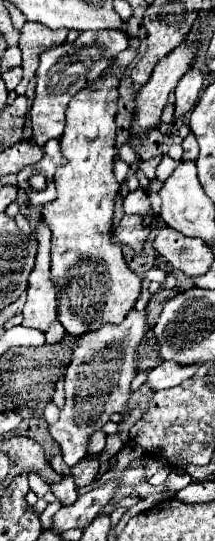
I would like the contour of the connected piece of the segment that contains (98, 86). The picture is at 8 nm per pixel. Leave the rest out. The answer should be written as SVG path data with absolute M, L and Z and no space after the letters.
M130 39L130 47L116 57L108 75L72 97L66 109L66 129L60 137L66 165L54 175L58 197L42 209L42 217L52 231L50 275L58 287L58 321L70 335L94 331L102 323L122 323L142 289L142 279L128 269L120 243L112 241L110 235L114 197L120 191L112 171L118 83L126 65L136 57L136 49L138 41Z

